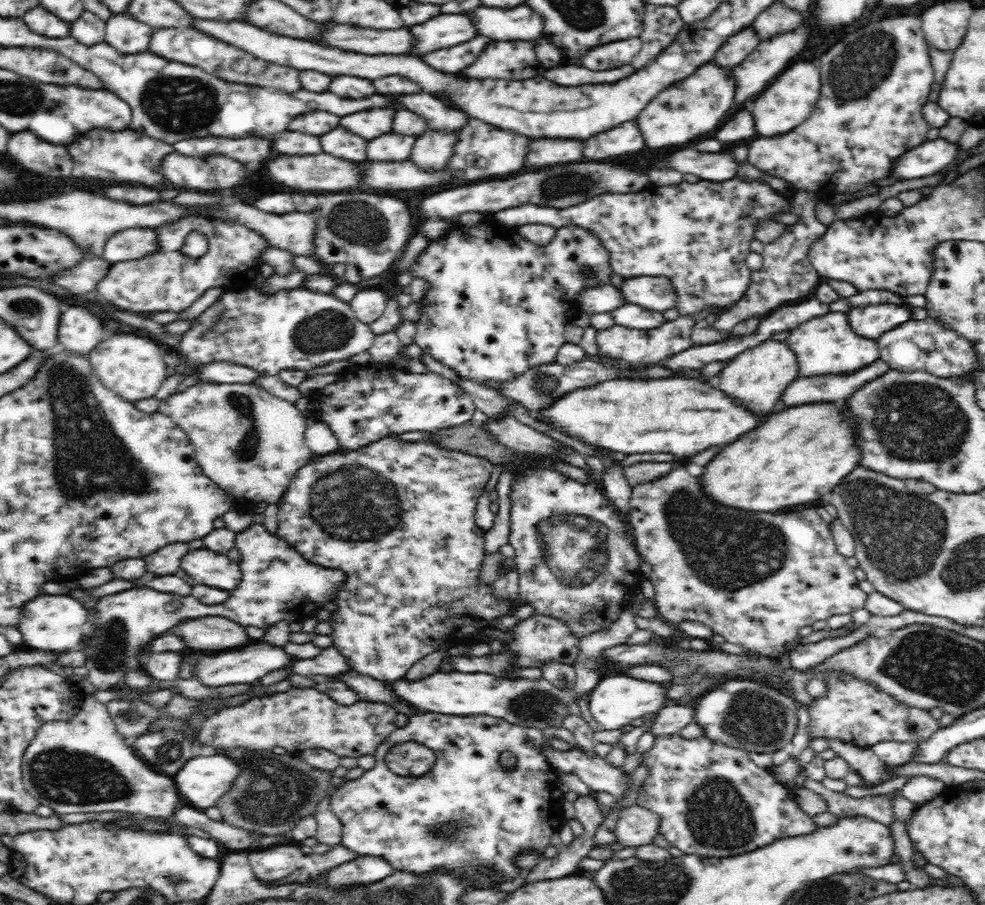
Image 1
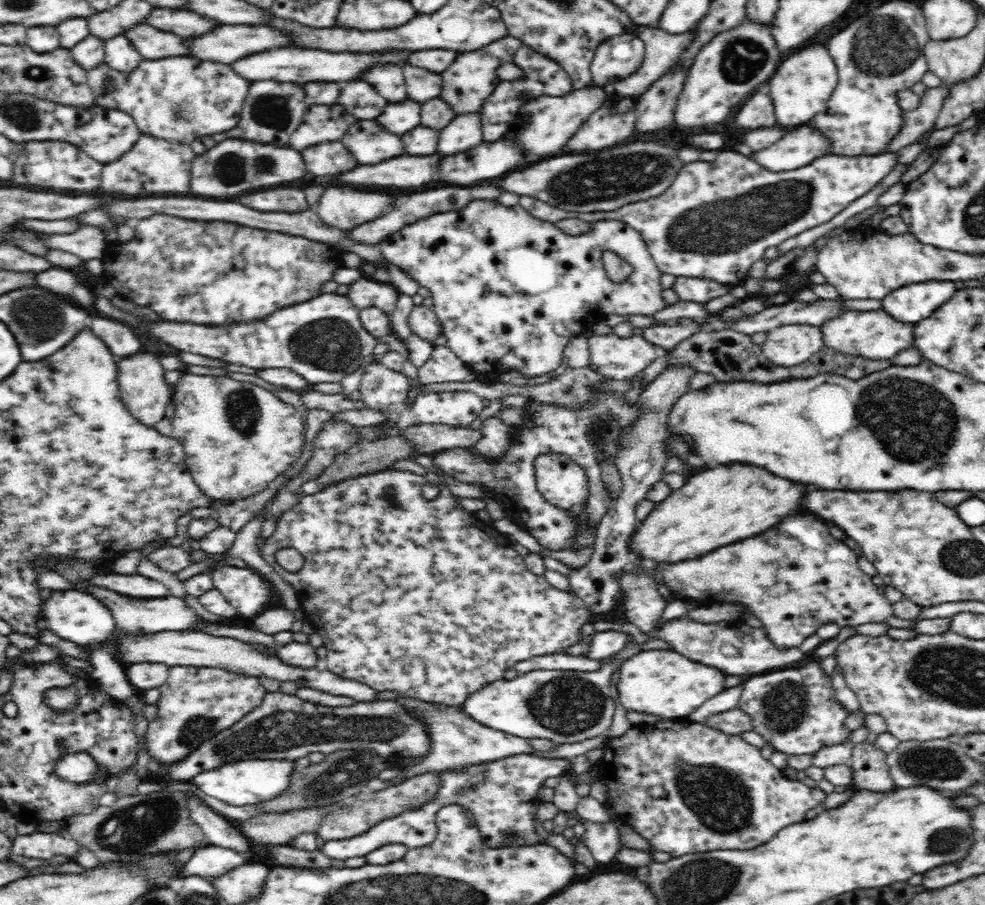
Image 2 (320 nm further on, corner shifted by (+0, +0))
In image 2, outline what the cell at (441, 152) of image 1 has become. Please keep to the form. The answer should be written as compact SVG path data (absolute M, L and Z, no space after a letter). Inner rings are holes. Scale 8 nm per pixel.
M472 112L458 115L442 132L440 132L440 154L456 154L462 150L470 150L485 140L482 134L482 115Z

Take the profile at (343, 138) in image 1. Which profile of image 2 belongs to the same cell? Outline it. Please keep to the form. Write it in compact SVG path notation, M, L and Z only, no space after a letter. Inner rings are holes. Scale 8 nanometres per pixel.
M360 120L350 126L342 144L356 154L362 164L378 164L386 158L404 154L404 144L400 136L386 132L376 120Z

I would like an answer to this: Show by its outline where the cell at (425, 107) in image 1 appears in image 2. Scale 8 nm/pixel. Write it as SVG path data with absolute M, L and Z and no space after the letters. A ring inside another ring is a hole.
M376 64L370 70L362 72L362 80L370 82L388 102L408 100L402 66L398 64Z

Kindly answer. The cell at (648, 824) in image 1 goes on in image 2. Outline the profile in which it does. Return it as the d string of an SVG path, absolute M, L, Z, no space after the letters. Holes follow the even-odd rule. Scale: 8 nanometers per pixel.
M590 821L585 823L586 833L582 840L590 849L594 859L601 866L612 862L616 852L622 849L620 834L613 822L598 824Z

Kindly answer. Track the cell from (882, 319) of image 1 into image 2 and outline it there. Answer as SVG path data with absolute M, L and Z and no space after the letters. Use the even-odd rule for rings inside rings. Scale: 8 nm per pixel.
M933 280L903 286L886 295L882 302L883 310L904 323L918 323L930 318L942 304L958 292L954 281Z

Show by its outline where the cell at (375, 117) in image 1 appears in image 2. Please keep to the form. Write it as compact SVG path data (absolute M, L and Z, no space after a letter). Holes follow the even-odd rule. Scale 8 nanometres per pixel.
M406 100L406 102L398 102L398 104L388 104L382 112L382 116L378 116L378 122L394 134L404 134L414 130L420 125L420 104Z

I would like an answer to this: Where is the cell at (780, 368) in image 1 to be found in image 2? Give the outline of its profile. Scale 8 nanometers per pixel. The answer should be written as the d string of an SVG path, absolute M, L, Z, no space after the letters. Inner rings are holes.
M788 325L770 330L761 344L762 353L774 365L794 367L806 364L825 345L822 326Z

